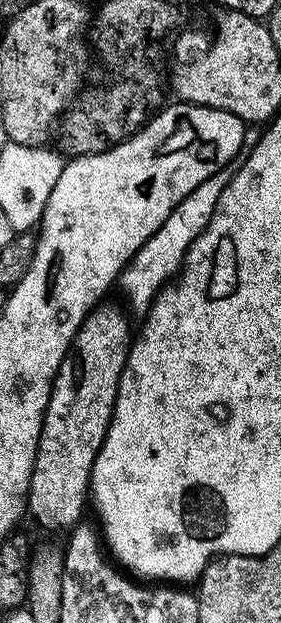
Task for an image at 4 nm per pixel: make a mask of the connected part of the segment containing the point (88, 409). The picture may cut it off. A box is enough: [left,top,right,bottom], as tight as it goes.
[27,300,131,531]

